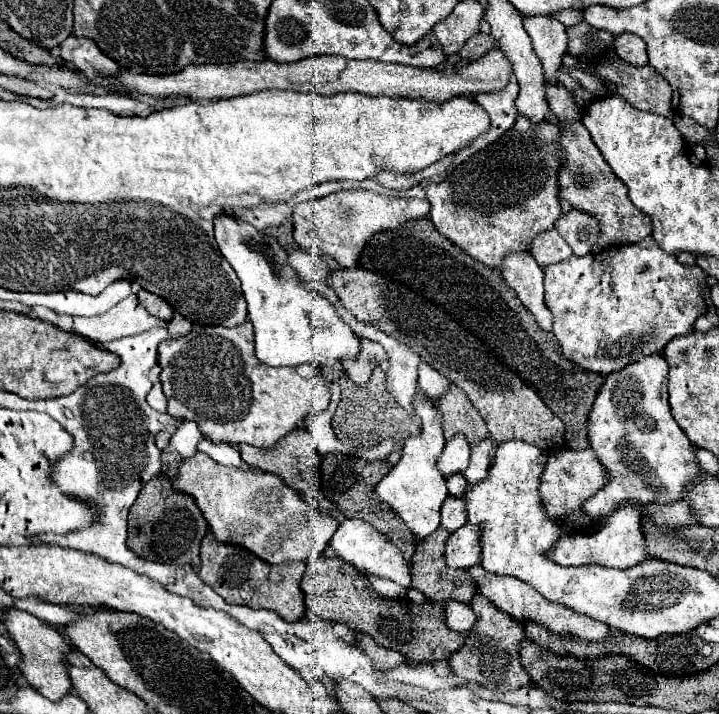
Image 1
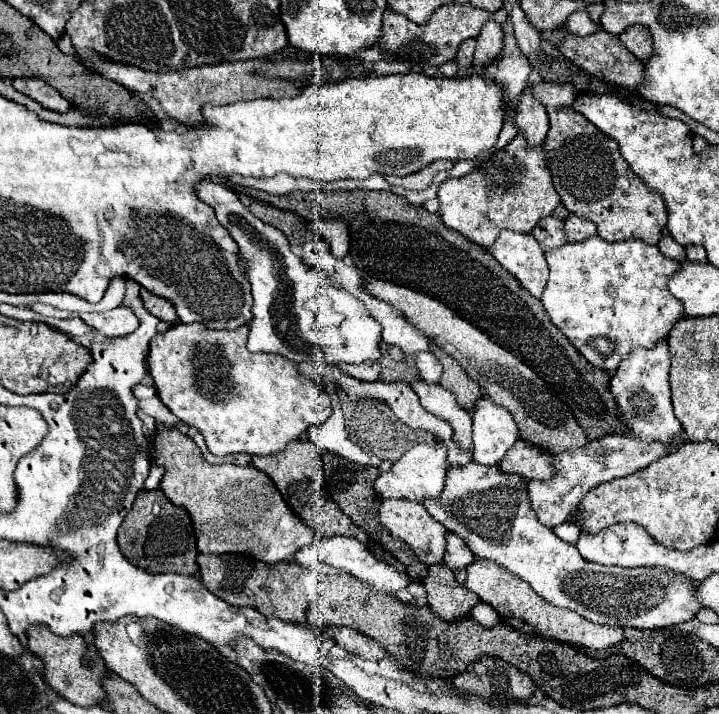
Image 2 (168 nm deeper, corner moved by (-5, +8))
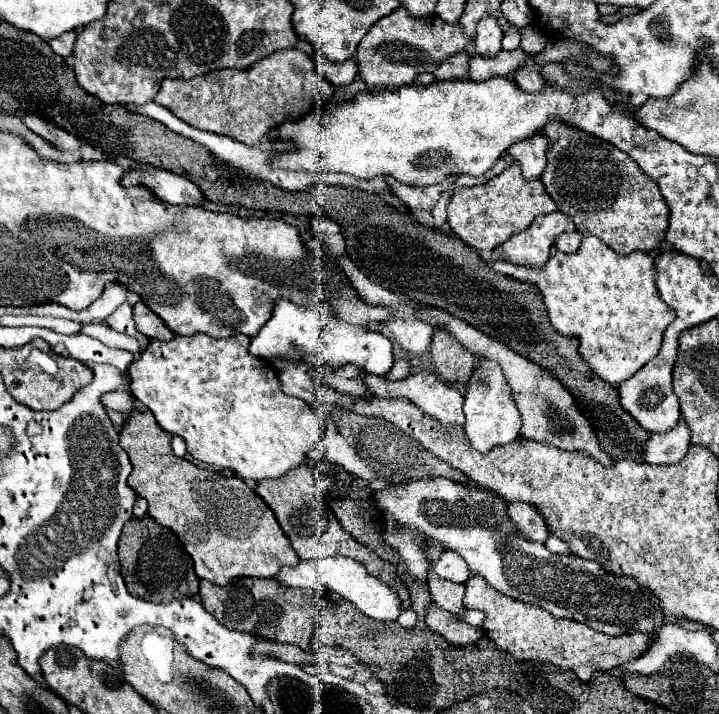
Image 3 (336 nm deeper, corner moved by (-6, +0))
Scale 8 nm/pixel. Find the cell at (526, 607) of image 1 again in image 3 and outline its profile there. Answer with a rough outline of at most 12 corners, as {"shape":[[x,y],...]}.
{"shape":[[470,576],[464,606],[512,658],[590,680],[642,656],[654,632],[606,636]]}

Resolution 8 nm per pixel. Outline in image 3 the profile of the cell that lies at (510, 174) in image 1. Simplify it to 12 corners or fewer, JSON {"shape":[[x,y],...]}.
{"shape":[[512,164],[456,188],[448,224],[464,244],[494,250],[556,204]]}

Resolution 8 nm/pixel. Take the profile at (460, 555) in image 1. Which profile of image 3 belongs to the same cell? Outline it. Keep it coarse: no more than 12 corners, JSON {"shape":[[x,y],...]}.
{"shape":[[442,552],[432,570],[444,580],[464,584],[470,570],[456,552]]}

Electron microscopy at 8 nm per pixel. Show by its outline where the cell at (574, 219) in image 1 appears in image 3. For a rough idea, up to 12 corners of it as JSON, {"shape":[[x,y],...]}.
{"shape":[[564,232],[554,246],[572,254],[580,248],[580,232]]}

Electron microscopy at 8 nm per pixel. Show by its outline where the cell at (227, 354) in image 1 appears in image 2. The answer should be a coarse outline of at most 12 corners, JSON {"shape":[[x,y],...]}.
{"shape":[[175,324],[149,348],[161,402],[213,454],[277,454],[331,416],[249,324]]}

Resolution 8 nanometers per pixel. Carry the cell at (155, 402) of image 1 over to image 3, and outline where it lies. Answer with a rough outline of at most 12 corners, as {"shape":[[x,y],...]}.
{"shape":[[108,392],[102,404],[118,412],[136,408],[130,392]]}

